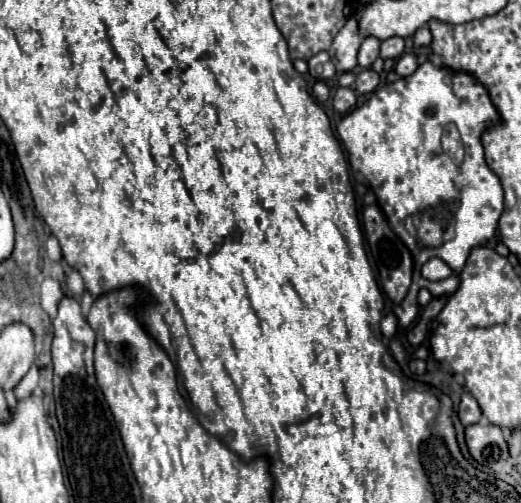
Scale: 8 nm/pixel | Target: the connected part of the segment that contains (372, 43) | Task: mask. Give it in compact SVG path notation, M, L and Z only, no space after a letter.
M366 37L360 45L360 53L358 53L358 65L364 69L370 69L372 63L378 59L378 51L380 51L380 41L374 37Z

